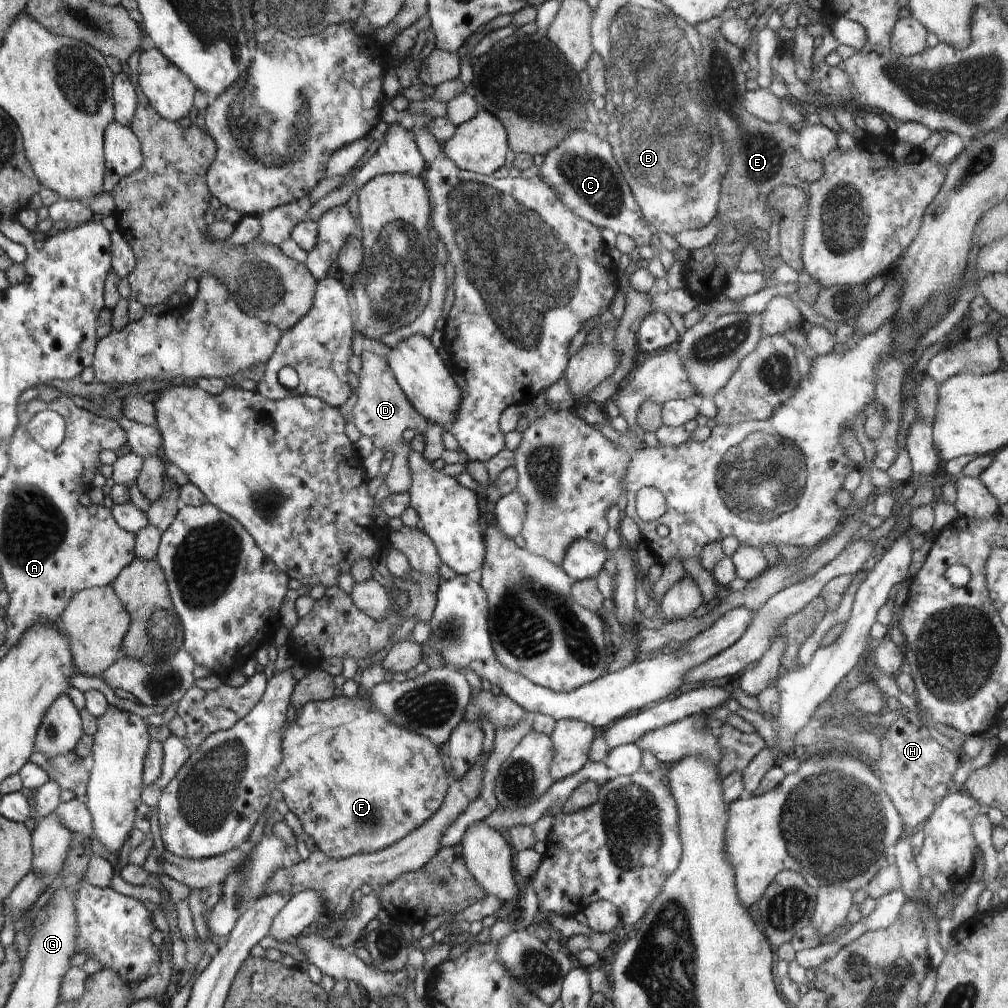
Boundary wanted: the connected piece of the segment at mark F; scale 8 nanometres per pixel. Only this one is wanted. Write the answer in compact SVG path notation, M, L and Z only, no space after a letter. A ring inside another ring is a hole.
M344 695L334 696L325 701L309 702L295 716L294 721L286 727L285 761L280 764L277 770L278 790L283 792L283 799L290 812L300 820L305 834L308 837L310 836L318 845L319 850L329 855L330 858L345 859L356 853L373 853L384 850L424 824L441 807L451 780L444 770L444 765L442 765L441 754L443 749L436 746L429 738L407 728L402 728L402 726L388 720L384 714L371 705L370 700L360 699L358 695L350 698Z

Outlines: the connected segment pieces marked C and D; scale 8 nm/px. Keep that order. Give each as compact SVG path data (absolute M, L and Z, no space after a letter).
M582 129L567 135L556 148L545 154L539 175L577 217L599 229L610 228L616 234L626 234L638 247L648 246L652 240L648 222L632 194L630 184L622 176L617 161L608 141Z
M365 349L360 355L362 368L357 388L358 399L352 412L352 422L361 434L368 436L375 447L384 448L387 452L394 452L393 465L383 477L383 484L388 486L392 494L403 493L409 490L411 476L407 463L410 452L410 443L403 441L402 434L406 428L413 428L416 433L424 434L429 422L424 418L408 400L402 387L398 384L389 362L384 355L378 355L371 350Z

